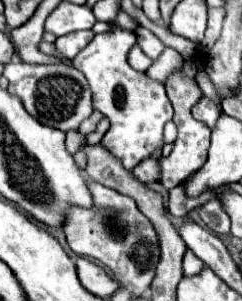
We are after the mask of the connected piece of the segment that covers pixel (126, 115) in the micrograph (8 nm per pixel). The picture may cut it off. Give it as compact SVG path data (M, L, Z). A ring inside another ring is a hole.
M107 22L109 30L95 34L95 38L83 48L71 62L81 70L93 90L93 108L103 112L111 128L103 136L103 148L107 148L127 170L133 170L141 160L149 158L157 148L163 148L163 126L173 118L173 106L165 94L165 86L137 72L127 62L127 52L137 42L133 30L119 28L115 22Z

